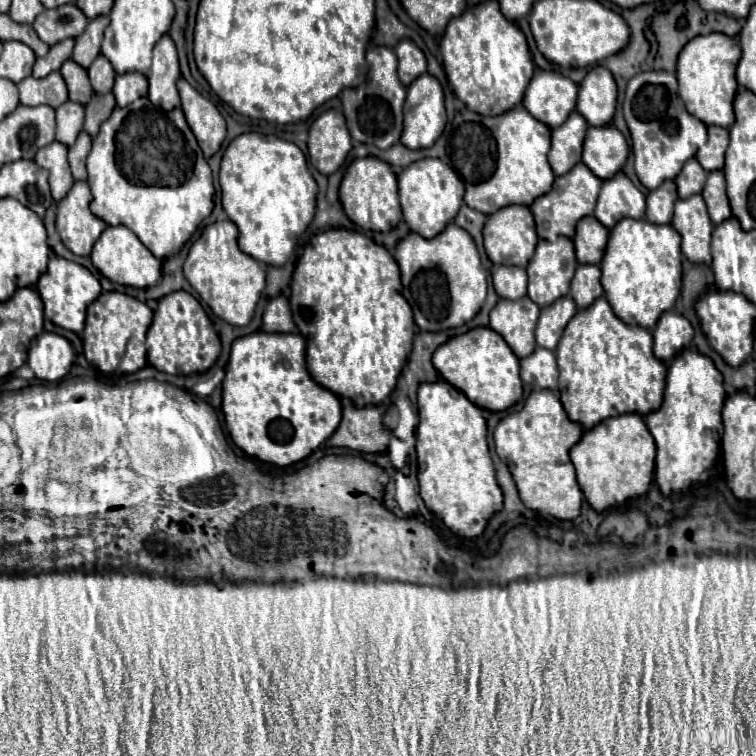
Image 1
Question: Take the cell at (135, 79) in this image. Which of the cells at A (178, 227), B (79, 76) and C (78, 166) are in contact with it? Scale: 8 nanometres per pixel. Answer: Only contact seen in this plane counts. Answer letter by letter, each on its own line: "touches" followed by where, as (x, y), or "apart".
A: touches (132, 101)
B: apart
C: apart

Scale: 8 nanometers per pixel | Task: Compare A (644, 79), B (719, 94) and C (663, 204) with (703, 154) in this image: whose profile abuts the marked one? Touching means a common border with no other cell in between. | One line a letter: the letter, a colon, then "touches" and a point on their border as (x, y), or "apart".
A: touches (703, 142)
B: touches (718, 125)
C: apart

